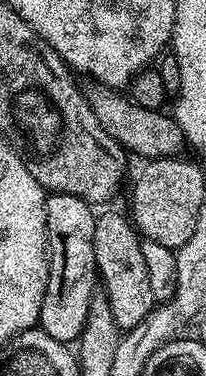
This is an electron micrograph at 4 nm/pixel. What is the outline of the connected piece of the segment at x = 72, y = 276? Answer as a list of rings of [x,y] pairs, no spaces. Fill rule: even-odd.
[[[51,193],[46,199],[46,244],[50,259],[48,284],[40,304],[38,326],[52,340],[67,344],[77,343],[88,320],[88,304],[96,293],[99,281],[94,255],[94,219],[96,210],[80,196]]]

